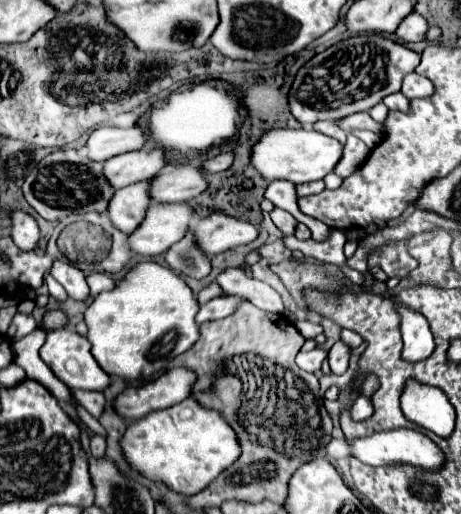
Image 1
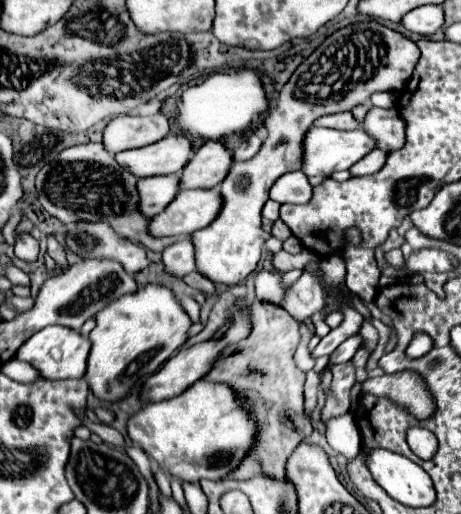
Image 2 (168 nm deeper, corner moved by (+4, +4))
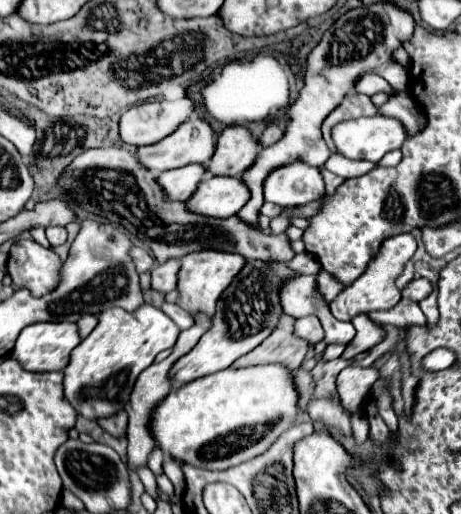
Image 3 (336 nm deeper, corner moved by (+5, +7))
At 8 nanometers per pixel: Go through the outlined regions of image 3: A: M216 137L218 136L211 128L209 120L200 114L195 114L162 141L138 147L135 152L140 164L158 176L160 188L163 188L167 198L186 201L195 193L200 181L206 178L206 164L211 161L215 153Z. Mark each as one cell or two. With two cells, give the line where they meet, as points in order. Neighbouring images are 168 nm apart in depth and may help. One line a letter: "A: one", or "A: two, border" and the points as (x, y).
A: two, border (205, 164), (192, 162), (184, 166), (164, 170), (158, 176)

